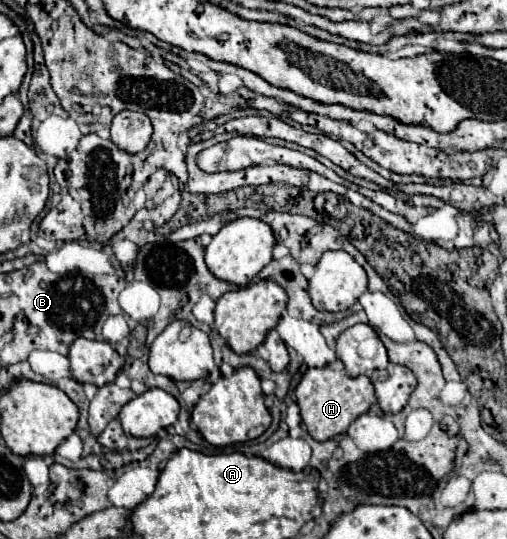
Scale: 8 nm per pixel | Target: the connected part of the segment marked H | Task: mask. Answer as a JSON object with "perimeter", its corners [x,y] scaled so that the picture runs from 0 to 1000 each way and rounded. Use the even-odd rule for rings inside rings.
{"perimeter":[[[673,668],[653,672],[649,679],[641,679],[641,686],[609,683],[598,694],[590,716],[582,720],[582,735],[594,757],[594,776],[606,790],[606,801],[629,820],[680,805],[692,783],[704,779],[712,768],[720,768],[740,750],[740,724],[736,724],[732,705],[724,698],[688,701],[680,694]]]}

